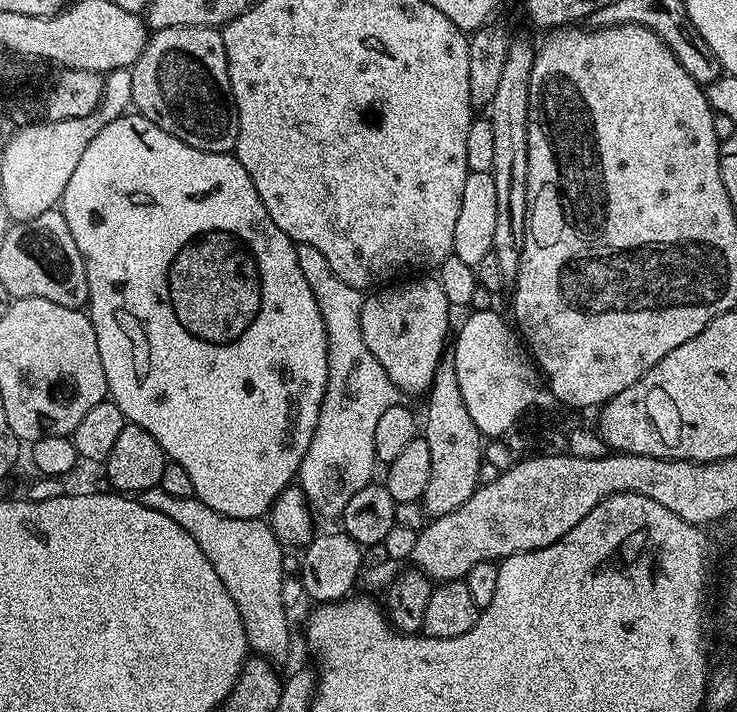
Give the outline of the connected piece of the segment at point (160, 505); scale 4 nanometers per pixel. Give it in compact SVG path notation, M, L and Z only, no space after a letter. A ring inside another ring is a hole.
M152 487L150 490L139 493L138 499L146 509L155 510L177 522L178 526L186 530L194 538L194 542L198 543L202 554L210 558L210 566L214 566L218 578L222 578L222 586L230 590L230 598L234 598L234 606L238 606L238 614L242 614L242 626L246 630L249 649L257 657L269 662L286 659L288 647L292 644L292 636L288 633L288 612L284 609L285 549L273 534L271 525L263 519L230 518L228 515L210 509L210 506L196 497L177 498L159 487Z

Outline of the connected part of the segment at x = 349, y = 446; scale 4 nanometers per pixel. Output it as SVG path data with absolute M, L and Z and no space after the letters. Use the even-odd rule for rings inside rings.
M305 244L296 245L298 266L302 266L302 278L314 290L314 298L318 308L322 310L322 320L326 322L326 336L328 338L328 381L326 394L322 398L322 410L318 414L318 426L314 426L314 438L310 438L310 446L300 463L298 473L298 486L306 494L308 507L317 517L336 516L343 517L346 502L362 486L373 483L372 476L378 469L378 461L374 454L374 429L382 419L382 413L390 410L390 406L401 403L402 393L394 382L390 382L390 374L382 370L382 362L370 354L370 346L366 346L366 338L362 338L362 306L364 296L361 289L352 288L334 270L330 270L330 262L314 246Z

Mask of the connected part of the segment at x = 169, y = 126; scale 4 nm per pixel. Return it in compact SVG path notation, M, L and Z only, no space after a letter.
M167 28L152 32L148 45L131 67L132 104L139 115L154 122L166 134L207 152L231 153L238 142L238 114L228 77L228 59L224 37L215 28Z

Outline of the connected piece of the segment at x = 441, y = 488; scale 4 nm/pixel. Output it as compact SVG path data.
M446 350L440 356L432 386L426 393L428 409L422 412L422 438L430 446L430 482L426 482L422 501L429 517L457 510L479 488L479 468L482 465L482 437L458 386L455 351Z

